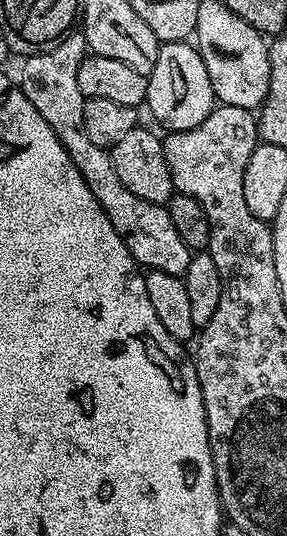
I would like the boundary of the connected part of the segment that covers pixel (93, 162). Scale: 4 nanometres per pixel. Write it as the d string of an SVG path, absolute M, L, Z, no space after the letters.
M80 32L67 34L43 54L29 55L23 61L26 63L22 66L21 92L28 96L32 108L36 108L36 112L48 120L48 128L56 132L68 156L72 156L72 164L76 164L80 176L84 176L84 184L88 184L92 196L96 196L100 208L104 208L108 220L112 220L112 228L116 228L120 240L124 240L139 267L181 276L188 268L192 252L184 240L180 240L165 205L157 206L148 200L140 200L140 196L132 196L132 192L120 184L116 168L112 168L109 149L92 144L88 132L84 132L84 104L87 99L80 92L80 84L76 84L76 72L87 57L84 35Z

